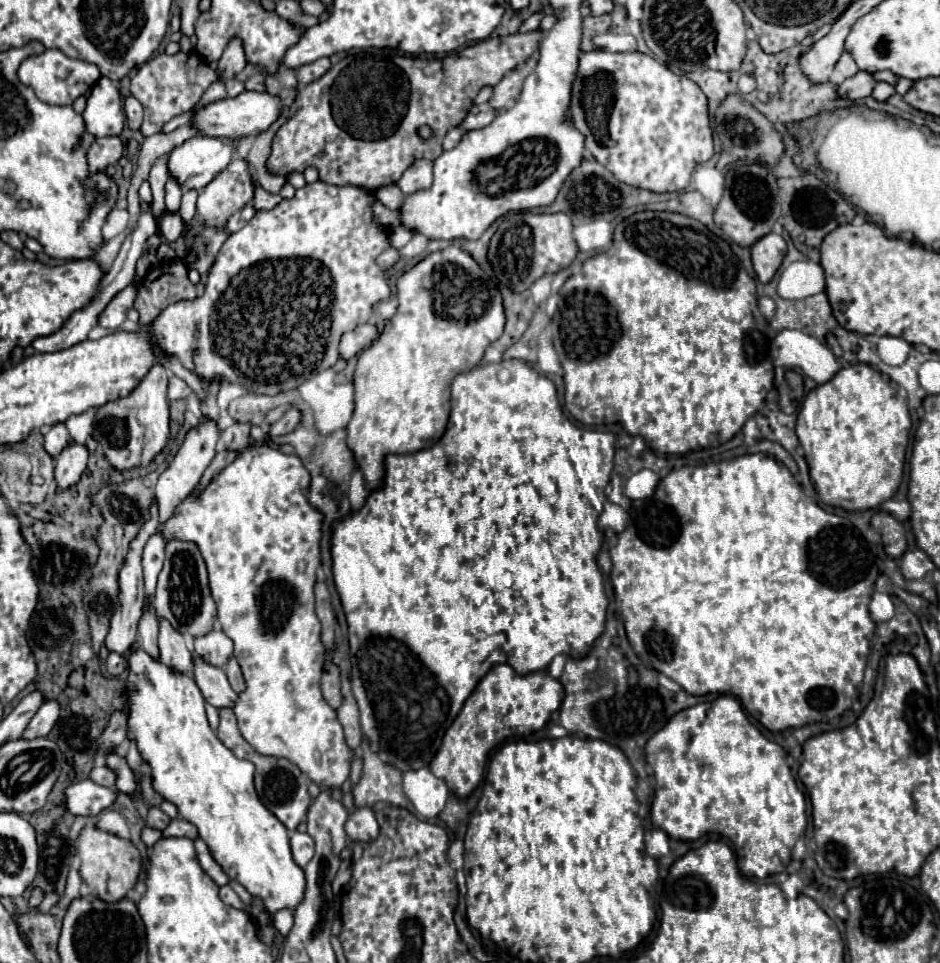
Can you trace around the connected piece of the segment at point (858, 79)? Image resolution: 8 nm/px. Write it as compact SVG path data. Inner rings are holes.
M858 72L852 78L846 78L840 86L838 86L838 94L842 98L850 98L850 100L860 100L872 94L874 86L878 84L878 80L870 74L870 72Z

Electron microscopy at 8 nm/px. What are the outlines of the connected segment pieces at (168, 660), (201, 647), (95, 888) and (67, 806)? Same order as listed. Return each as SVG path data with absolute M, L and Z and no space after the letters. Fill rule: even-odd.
M160 620L160 662L178 670L178 672L190 672L192 670L192 654L186 648L186 642L176 628L168 620Z
M212 630L204 636L196 638L196 654L202 656L206 662L224 666L232 656L232 640L222 630Z
M86 826L78 836L78 856L82 860L80 864L80 876L90 886L92 894L104 902L118 902L126 896L126 892L136 884L142 860L140 852L130 840L124 840L116 834L104 832L96 826Z
M90 778L70 784L64 790L64 810L74 816L96 816L108 808L116 798L116 792L94 784Z

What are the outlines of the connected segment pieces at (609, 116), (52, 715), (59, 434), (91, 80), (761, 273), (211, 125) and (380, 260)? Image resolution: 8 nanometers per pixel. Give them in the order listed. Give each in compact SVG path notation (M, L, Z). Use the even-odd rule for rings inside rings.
M584 52L572 84L568 116L574 128L584 134L586 150L604 164L616 180L634 188L652 192L684 190L690 182L692 170L714 154L708 104L702 90L690 78L674 74L666 64L660 64L642 52Z
M50 700L50 702L44 702L40 706L40 710L34 714L34 718L30 720L28 728L22 732L22 738L24 740L34 740L34 738L44 738L50 734L52 726L56 724L60 716L60 706L58 702Z
M62 422L54 424L44 436L44 448L54 458L62 452L64 446L68 446L68 442L70 442L70 434L68 434L68 428Z
M56 48L54 50L44 50L38 56L26 58L20 64L20 70L18 70L20 82L30 86L42 102L62 104L62 106L72 104L78 96L92 90L92 84L96 84L96 80L100 80L100 76L102 74L94 64L84 62L84 60L72 60L62 50L56 50Z
M770 232L762 236L758 242L754 242L750 246L750 252L752 252L752 264L756 270L756 276L762 284L766 284L782 264L782 258L786 254L786 242L780 234Z
M242 92L236 98L224 98L206 106L200 106L194 110L192 126L204 134L204 136L220 136L220 138L244 138L258 132L264 132L280 114L282 102L276 96L270 94L258 94L258 92Z
M388 248L388 250L384 250L384 252L376 258L376 264L378 264L382 270L388 270L396 260L398 260L398 250L396 250L396 248Z

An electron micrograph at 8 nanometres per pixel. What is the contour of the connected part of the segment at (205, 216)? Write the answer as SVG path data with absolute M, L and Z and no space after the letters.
M234 158L198 198L198 222L222 228L224 222L242 210L254 196L256 182L244 158Z

